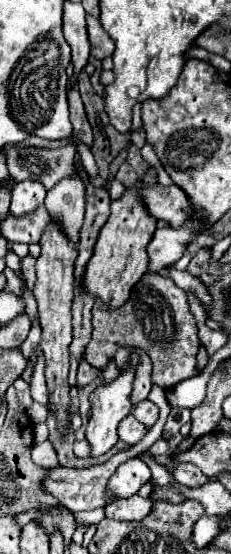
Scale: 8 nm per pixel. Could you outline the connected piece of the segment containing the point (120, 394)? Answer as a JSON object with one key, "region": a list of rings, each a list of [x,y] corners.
{"region":[[[129,366],[129,368],[121,370],[117,380],[113,380],[111,384],[101,384],[97,390],[91,392],[91,396],[89,396],[89,400],[91,400],[91,418],[89,418],[89,424],[87,424],[87,430],[85,430],[85,438],[91,446],[91,452],[89,452],[91,458],[103,456],[105,452],[109,452],[117,444],[117,440],[119,440],[117,424],[133,410],[133,406],[129,402],[133,380],[135,380],[135,366]]]}

